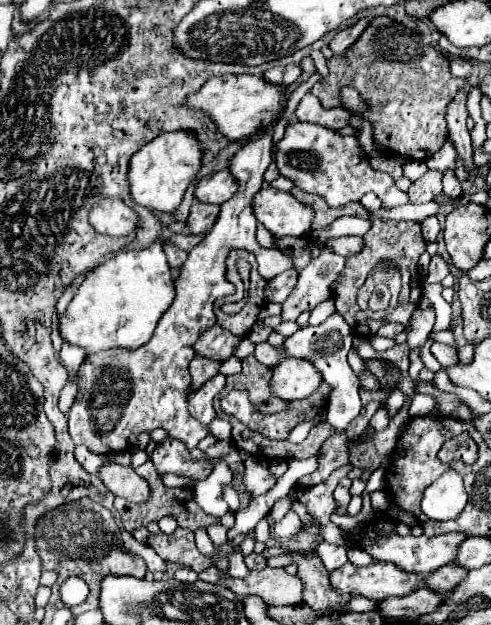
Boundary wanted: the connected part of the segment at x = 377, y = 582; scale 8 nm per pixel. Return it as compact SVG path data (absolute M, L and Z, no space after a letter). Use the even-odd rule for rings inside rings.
M347 562L345 566L341 566L337 570L331 570L329 580L333 582L333 590L337 590L337 592L349 594L349 596L357 594L357 596L365 596L369 600L383 600L383 598L389 598L389 596L405 596L413 588L423 584L423 576L403 572L401 568L397 568L389 562L373 562L365 568L355 568L351 562Z

